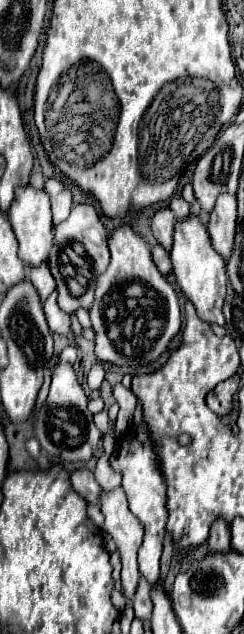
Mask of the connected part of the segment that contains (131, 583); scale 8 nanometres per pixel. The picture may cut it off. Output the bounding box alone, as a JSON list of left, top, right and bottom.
[99,487,143,599]

